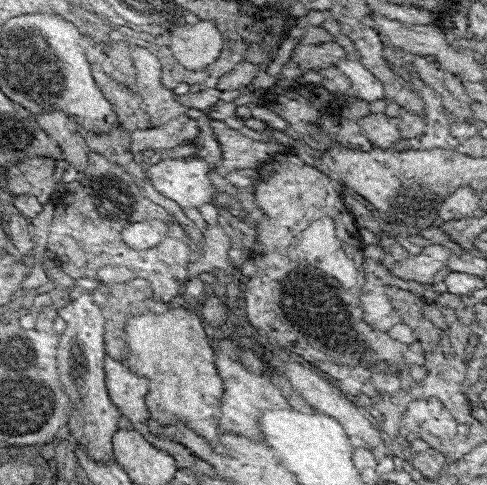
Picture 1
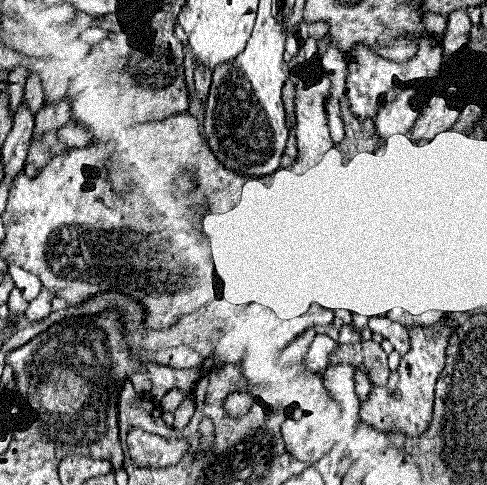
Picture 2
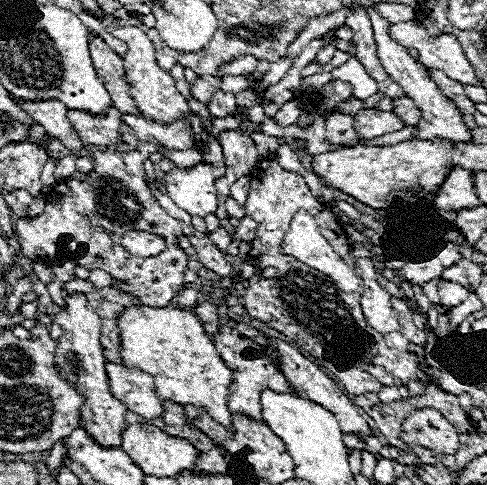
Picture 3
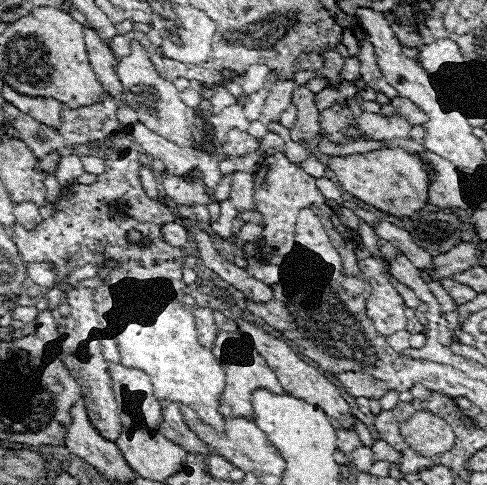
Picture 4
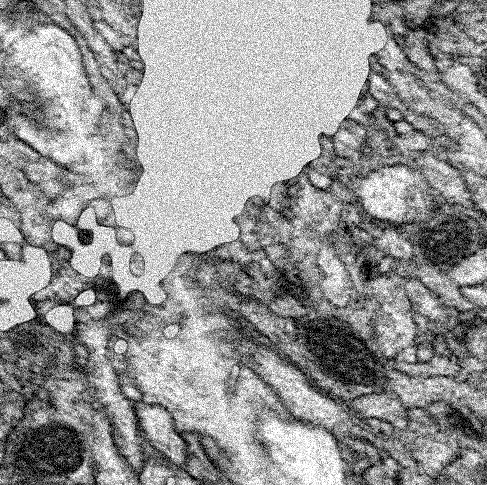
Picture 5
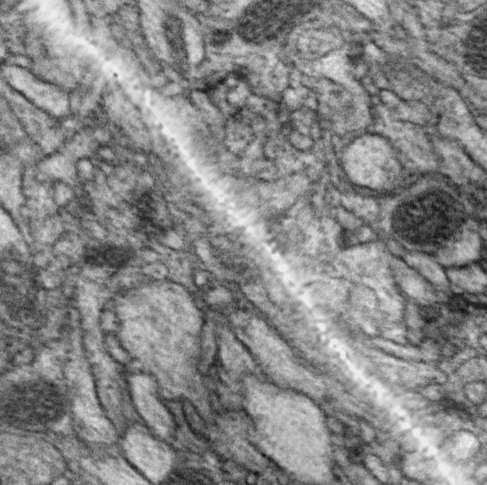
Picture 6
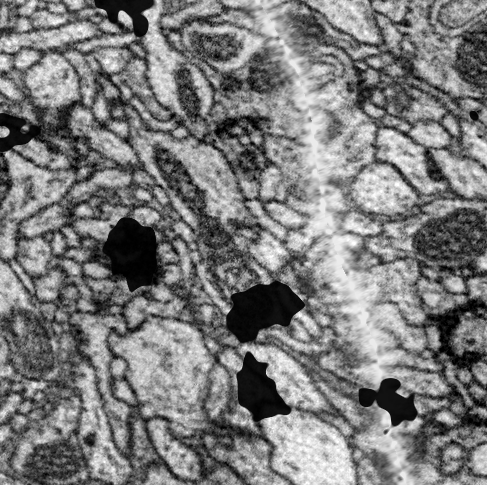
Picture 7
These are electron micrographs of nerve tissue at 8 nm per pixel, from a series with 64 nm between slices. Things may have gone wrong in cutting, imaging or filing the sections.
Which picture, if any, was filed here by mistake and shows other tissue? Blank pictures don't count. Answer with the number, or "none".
2

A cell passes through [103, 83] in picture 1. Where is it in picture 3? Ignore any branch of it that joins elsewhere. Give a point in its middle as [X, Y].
[111, 69]

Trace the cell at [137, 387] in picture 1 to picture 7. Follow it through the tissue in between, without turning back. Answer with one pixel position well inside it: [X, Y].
[185, 463]

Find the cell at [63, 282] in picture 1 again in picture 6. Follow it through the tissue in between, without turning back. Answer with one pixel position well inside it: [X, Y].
[49, 281]

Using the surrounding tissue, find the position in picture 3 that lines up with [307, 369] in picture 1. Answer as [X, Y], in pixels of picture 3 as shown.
[308, 362]

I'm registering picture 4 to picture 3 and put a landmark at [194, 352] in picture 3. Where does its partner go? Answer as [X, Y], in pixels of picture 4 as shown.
[194, 356]

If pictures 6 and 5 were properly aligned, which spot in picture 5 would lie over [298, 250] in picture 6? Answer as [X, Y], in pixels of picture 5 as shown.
[321, 288]

